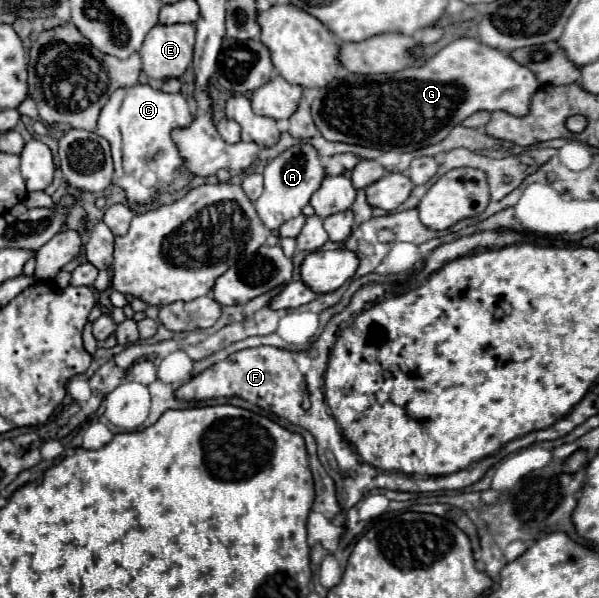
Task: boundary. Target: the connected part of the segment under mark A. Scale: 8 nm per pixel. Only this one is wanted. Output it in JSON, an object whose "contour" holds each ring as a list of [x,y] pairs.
{"contour":[[[299,142],[291,148],[287,148],[277,158],[269,160],[263,170],[263,178],[265,178],[265,190],[257,198],[257,202],[253,202],[253,206],[255,206],[261,222],[269,230],[277,230],[283,222],[299,216],[303,206],[309,204],[311,194],[321,186],[321,182],[325,178],[325,166],[321,164],[321,156],[315,150],[315,146],[311,146],[309,142]]]}

